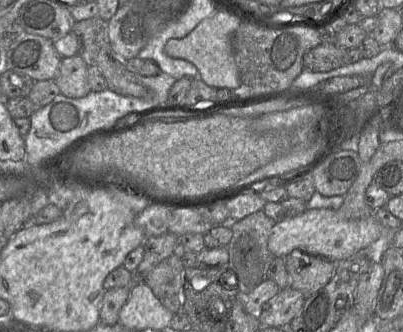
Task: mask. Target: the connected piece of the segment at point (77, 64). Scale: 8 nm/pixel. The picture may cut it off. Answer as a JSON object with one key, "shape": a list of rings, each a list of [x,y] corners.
{"shape":[[[79,54],[62,58],[58,74],[54,79],[60,94],[68,98],[82,98],[90,91],[87,82],[88,65]]]}

